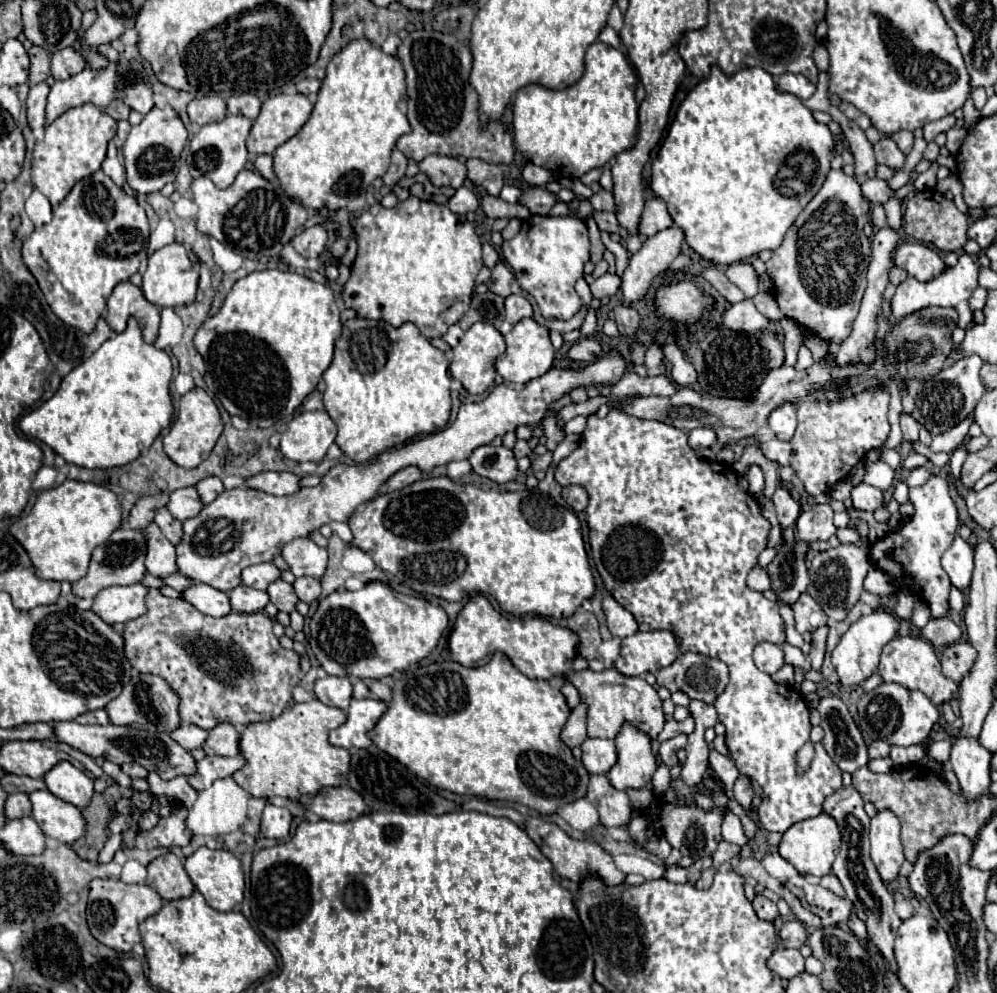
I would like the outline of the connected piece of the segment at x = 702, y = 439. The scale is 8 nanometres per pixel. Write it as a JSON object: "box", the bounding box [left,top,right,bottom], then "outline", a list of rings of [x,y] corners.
{"box":[687,427,717,451],"outline":[[[699,427],[699,429],[693,429],[693,431],[687,433],[687,441],[689,441],[689,447],[697,451],[697,449],[703,449],[703,447],[715,447],[717,437],[715,437],[713,429]]]}

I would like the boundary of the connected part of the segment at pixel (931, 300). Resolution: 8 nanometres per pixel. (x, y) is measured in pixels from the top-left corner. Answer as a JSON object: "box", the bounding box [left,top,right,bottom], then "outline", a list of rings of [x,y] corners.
{"box":[891,253,979,327],"outline":[[[961,253],[959,261],[955,267],[949,267],[945,269],[943,273],[939,273],[937,277],[933,277],[931,281],[917,281],[915,277],[907,277],[895,291],[893,295],[893,301],[891,301],[891,307],[893,307],[893,317],[897,321],[901,321],[903,317],[911,315],[911,313],[917,313],[925,307],[931,307],[931,305],[937,305],[937,307],[955,307],[957,313],[959,313],[959,325],[961,327],[967,327],[969,321],[973,321],[973,313],[969,311],[969,297],[971,293],[975,291],[977,287],[977,275],[979,275],[979,261],[977,261],[977,255],[969,255],[969,253]]]}

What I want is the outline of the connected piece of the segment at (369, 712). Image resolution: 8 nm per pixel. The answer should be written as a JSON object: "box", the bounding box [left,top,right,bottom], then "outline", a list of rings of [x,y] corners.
{"box":[329,699,387,749],"outline":[[[351,699],[347,721],[329,733],[329,743],[343,749],[367,749],[367,745],[371,745],[367,731],[375,727],[375,721],[379,721],[383,709],[387,709],[387,705],[379,699]]]}

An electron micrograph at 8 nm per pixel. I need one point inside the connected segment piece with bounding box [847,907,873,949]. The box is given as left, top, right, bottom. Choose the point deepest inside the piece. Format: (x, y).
(855, 924)

